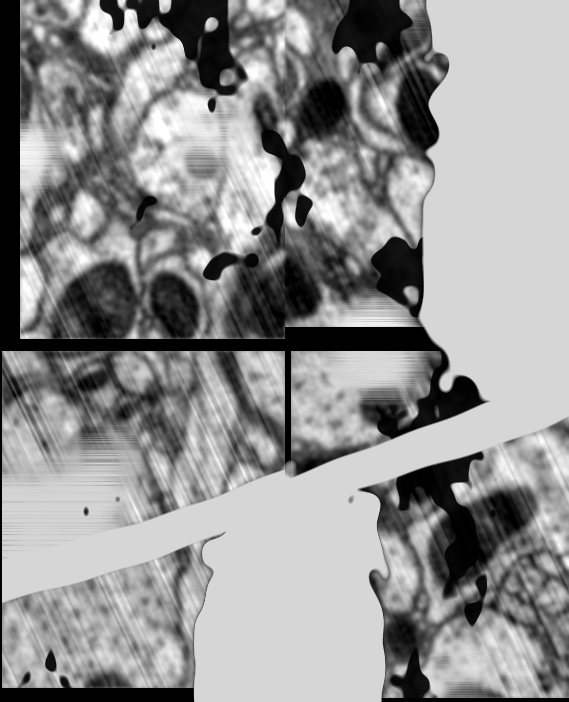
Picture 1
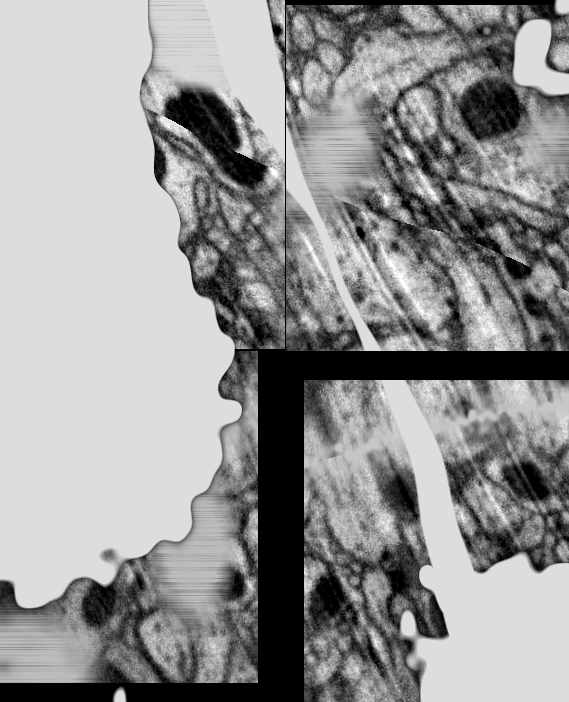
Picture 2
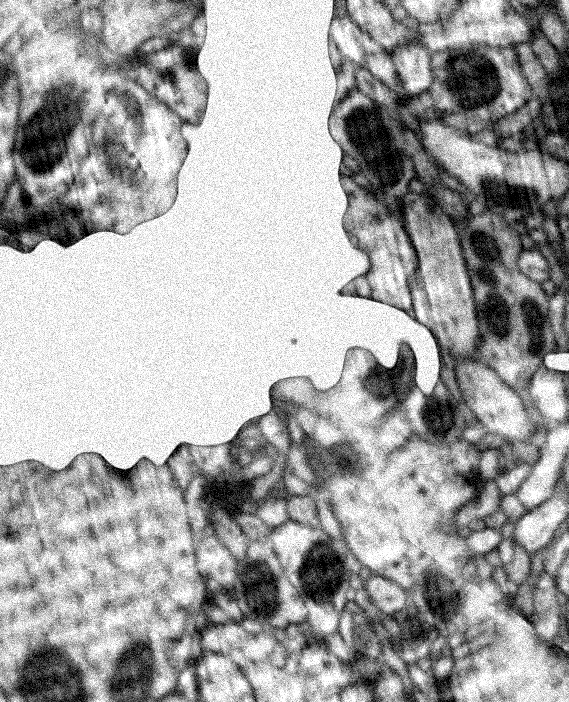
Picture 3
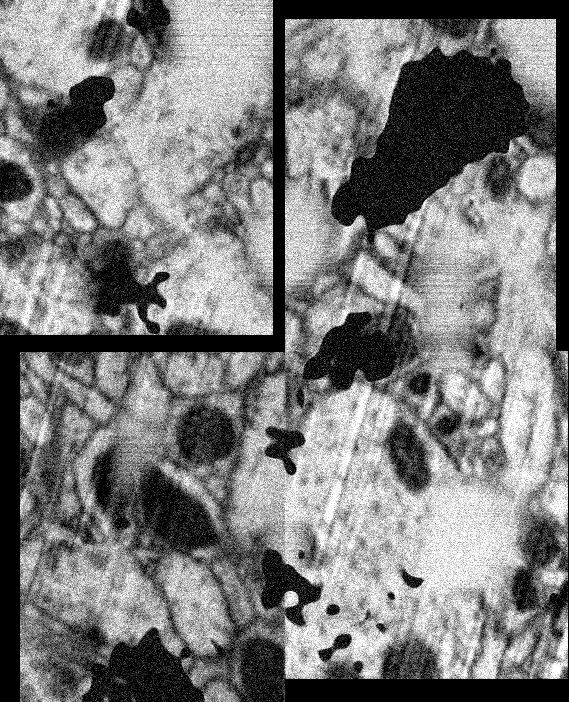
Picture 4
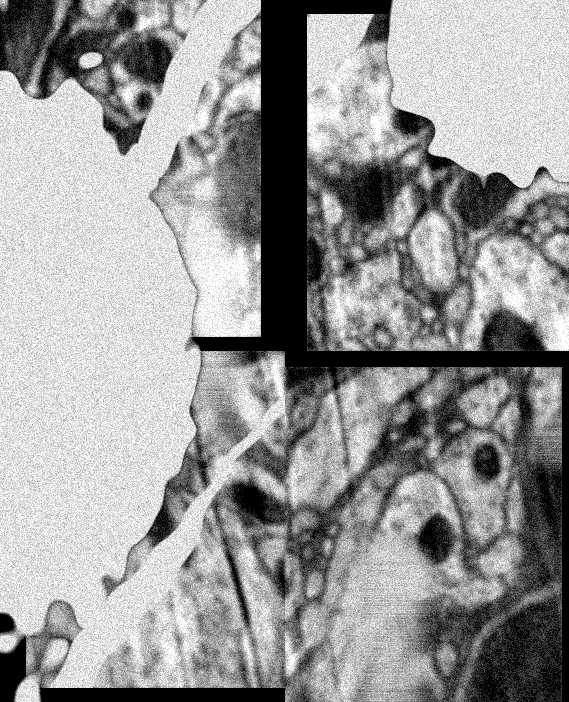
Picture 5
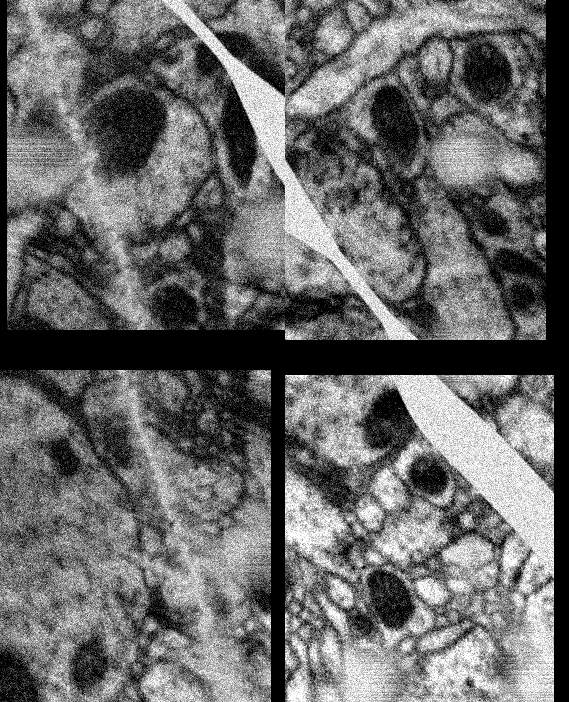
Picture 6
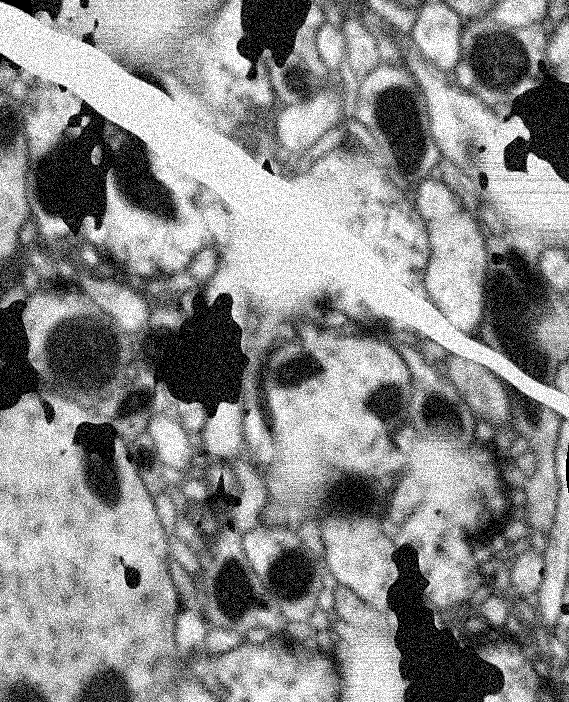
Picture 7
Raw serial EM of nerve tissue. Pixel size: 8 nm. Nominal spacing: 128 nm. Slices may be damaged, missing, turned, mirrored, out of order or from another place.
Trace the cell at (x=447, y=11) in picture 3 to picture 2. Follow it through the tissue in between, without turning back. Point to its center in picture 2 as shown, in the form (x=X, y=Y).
(x=424, y=19)

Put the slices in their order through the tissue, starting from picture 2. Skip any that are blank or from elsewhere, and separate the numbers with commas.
2, 6, 3, 7, 4, 1, 5

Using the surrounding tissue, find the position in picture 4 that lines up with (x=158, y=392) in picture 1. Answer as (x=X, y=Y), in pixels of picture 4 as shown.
(x=471, y=411)

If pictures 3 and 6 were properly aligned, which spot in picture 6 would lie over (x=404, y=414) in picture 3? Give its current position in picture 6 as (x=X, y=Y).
(x=393, y=464)

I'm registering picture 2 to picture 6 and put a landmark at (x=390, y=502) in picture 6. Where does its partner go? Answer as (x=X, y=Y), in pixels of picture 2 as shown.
(x=484, y=504)

